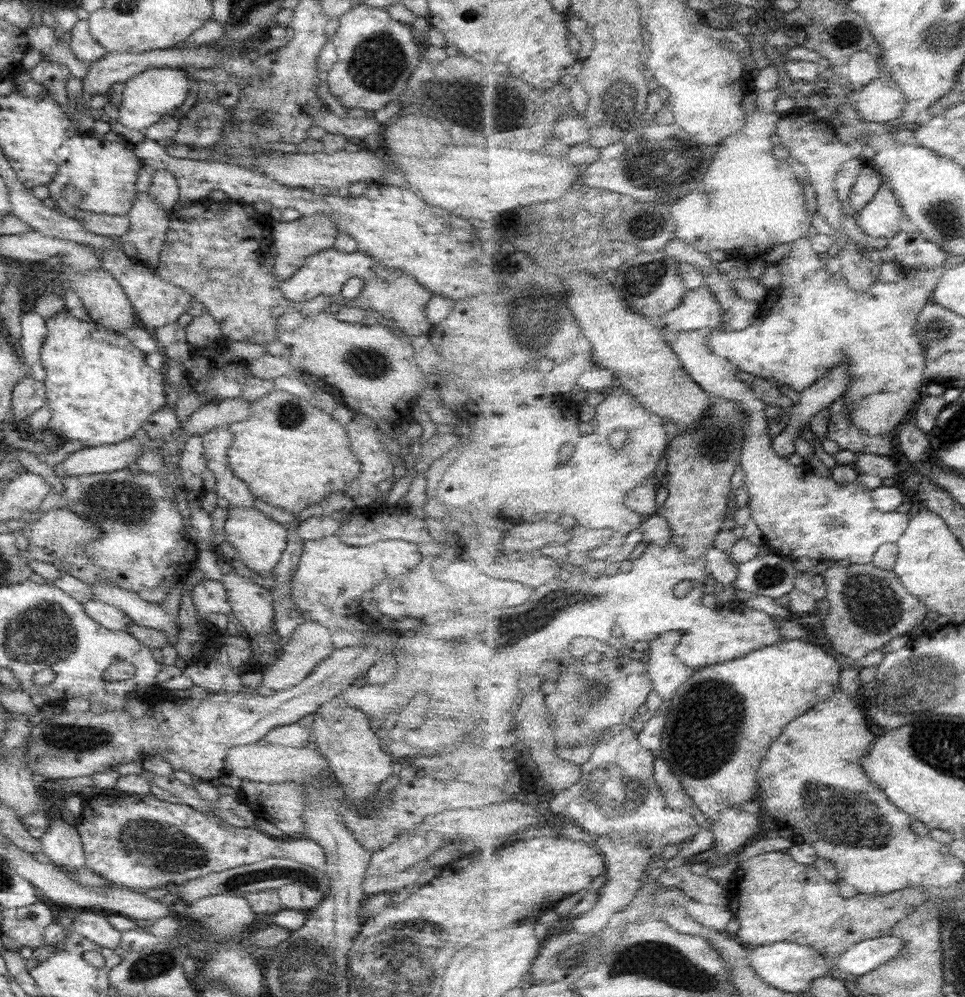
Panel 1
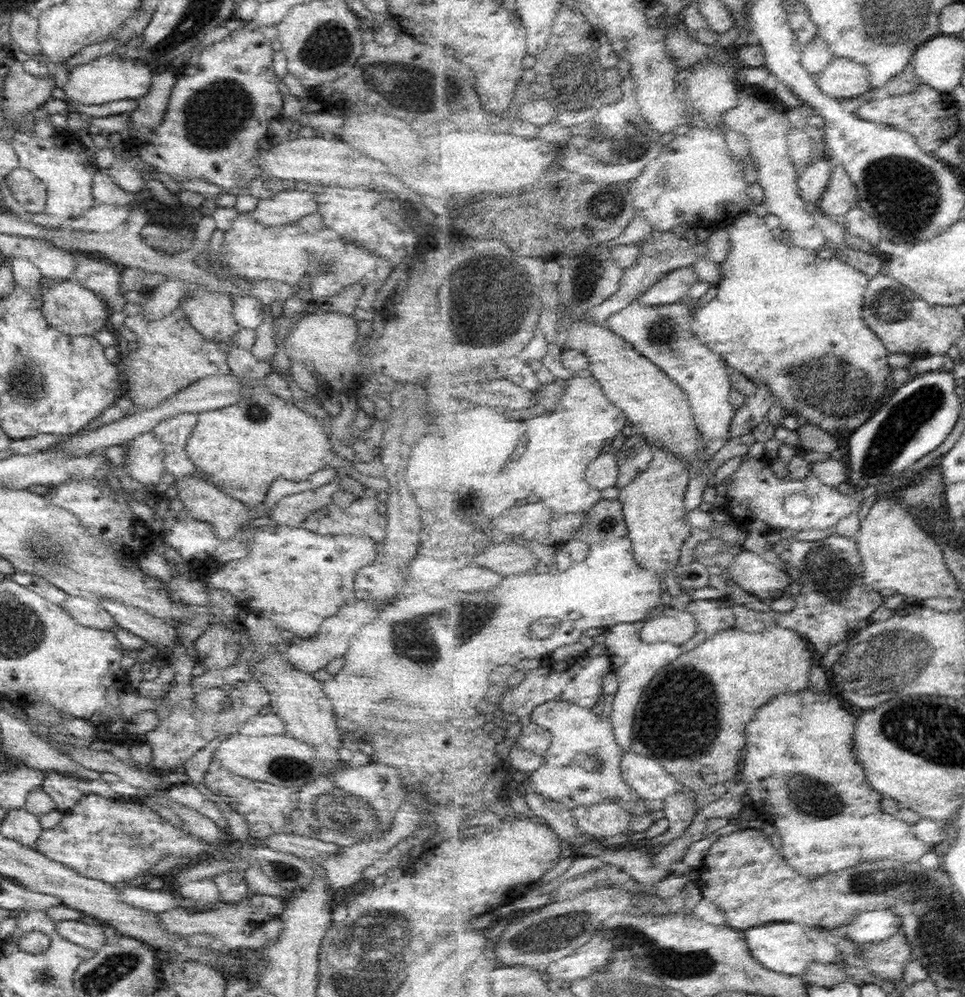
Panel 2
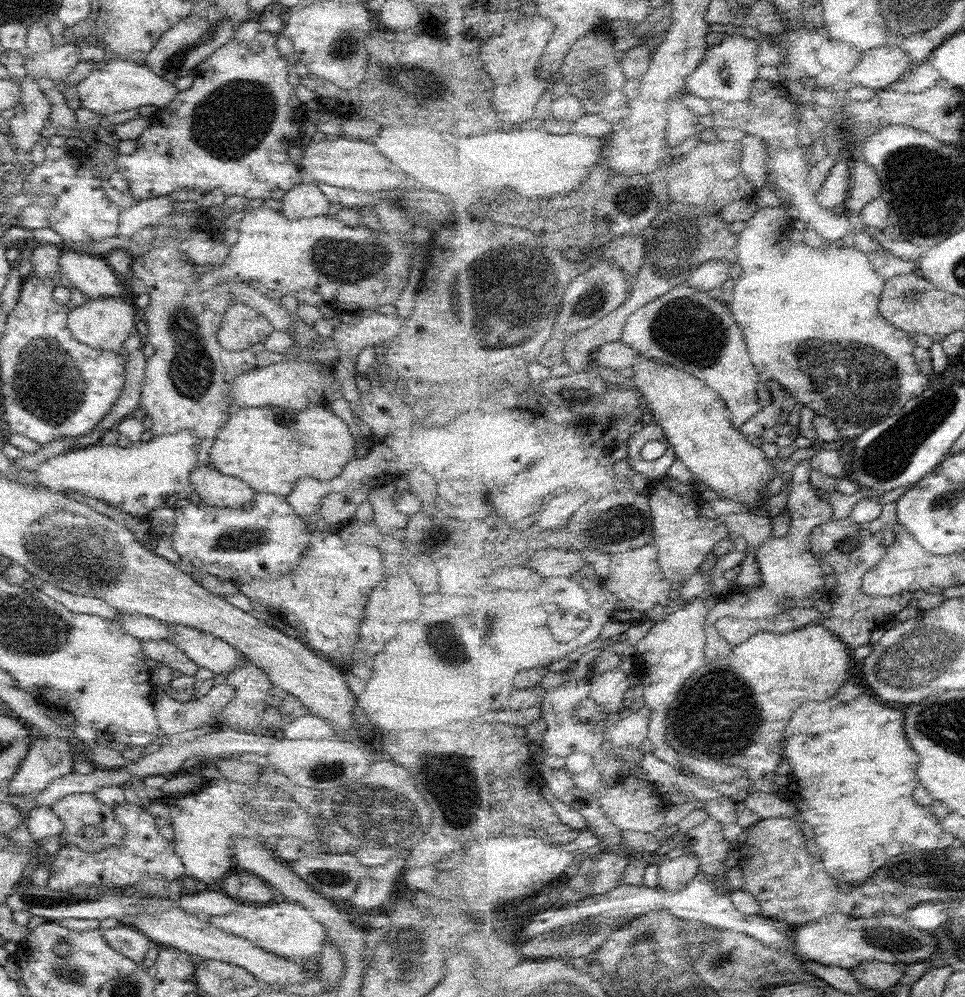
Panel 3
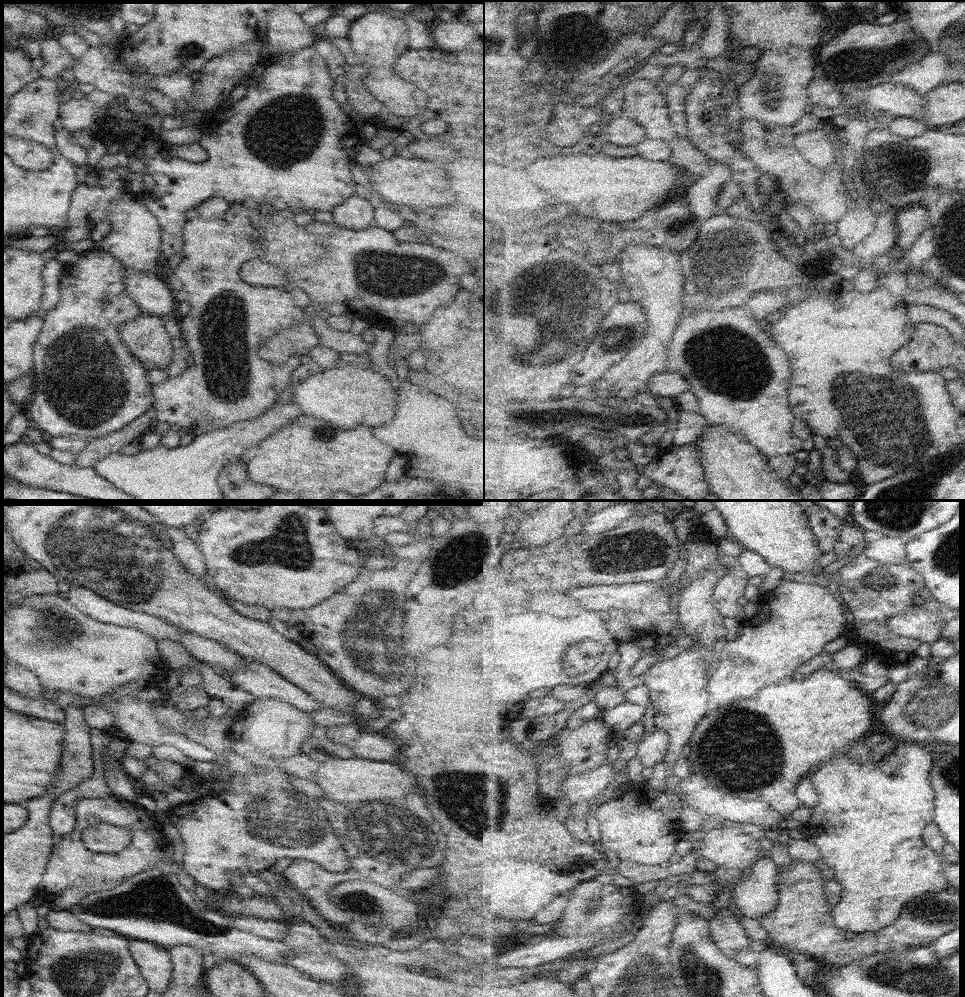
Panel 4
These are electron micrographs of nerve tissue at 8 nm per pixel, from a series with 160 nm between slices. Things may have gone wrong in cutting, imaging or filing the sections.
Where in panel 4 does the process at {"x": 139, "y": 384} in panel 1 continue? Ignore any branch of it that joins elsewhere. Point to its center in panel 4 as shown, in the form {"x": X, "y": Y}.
{"x": 87, "y": 385}

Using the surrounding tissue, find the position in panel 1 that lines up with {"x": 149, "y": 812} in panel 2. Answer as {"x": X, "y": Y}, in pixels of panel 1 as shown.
{"x": 182, "y": 819}

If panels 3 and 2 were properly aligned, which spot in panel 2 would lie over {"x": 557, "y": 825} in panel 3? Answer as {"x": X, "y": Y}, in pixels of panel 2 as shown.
{"x": 528, "y": 827}

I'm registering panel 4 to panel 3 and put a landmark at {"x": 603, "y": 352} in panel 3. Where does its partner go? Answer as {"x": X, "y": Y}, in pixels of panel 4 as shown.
{"x": 639, "y": 380}

